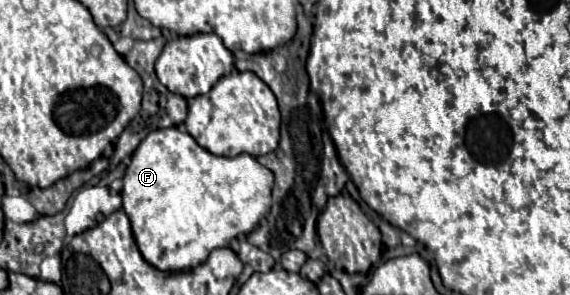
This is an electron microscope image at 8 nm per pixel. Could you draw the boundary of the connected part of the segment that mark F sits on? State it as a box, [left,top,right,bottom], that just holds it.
[123,128,273,272]

